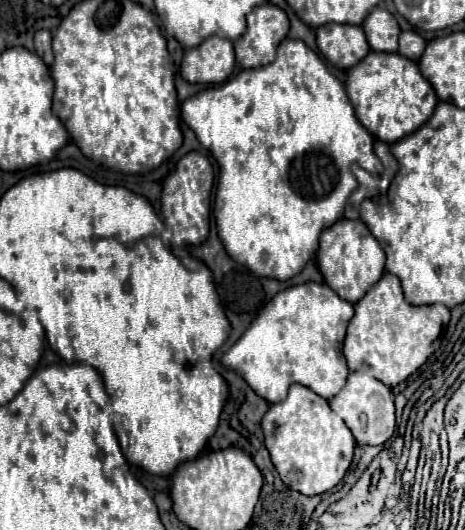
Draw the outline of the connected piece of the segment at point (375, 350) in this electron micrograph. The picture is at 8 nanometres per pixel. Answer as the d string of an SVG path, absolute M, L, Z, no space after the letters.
M385 273L367 295L355 303L355 315L349 321L347 337L343 341L343 355L349 371L367 371L387 387L403 383L413 375L437 349L437 339L449 323L449 309L445 305L415 307L403 301L401 283L395 275Z

